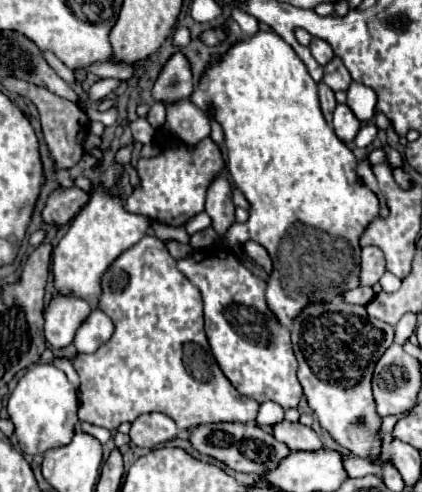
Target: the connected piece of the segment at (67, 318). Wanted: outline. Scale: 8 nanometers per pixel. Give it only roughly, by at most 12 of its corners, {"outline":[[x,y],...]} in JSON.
{"outline":[[53,295],[45,339],[53,349],[73,343],[91,307]]}

